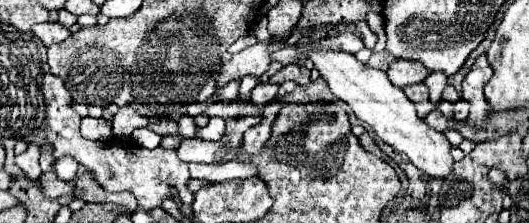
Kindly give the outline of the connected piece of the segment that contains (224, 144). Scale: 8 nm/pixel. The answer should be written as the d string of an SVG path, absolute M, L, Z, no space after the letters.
M261 114L249 116L249 118L229 118L227 120L227 132L221 140L217 142L207 142L207 140L185 140L179 148L177 154L183 162L199 162L199 164L223 164L231 162L235 154L241 148L243 134L251 126L257 126L261 122Z

